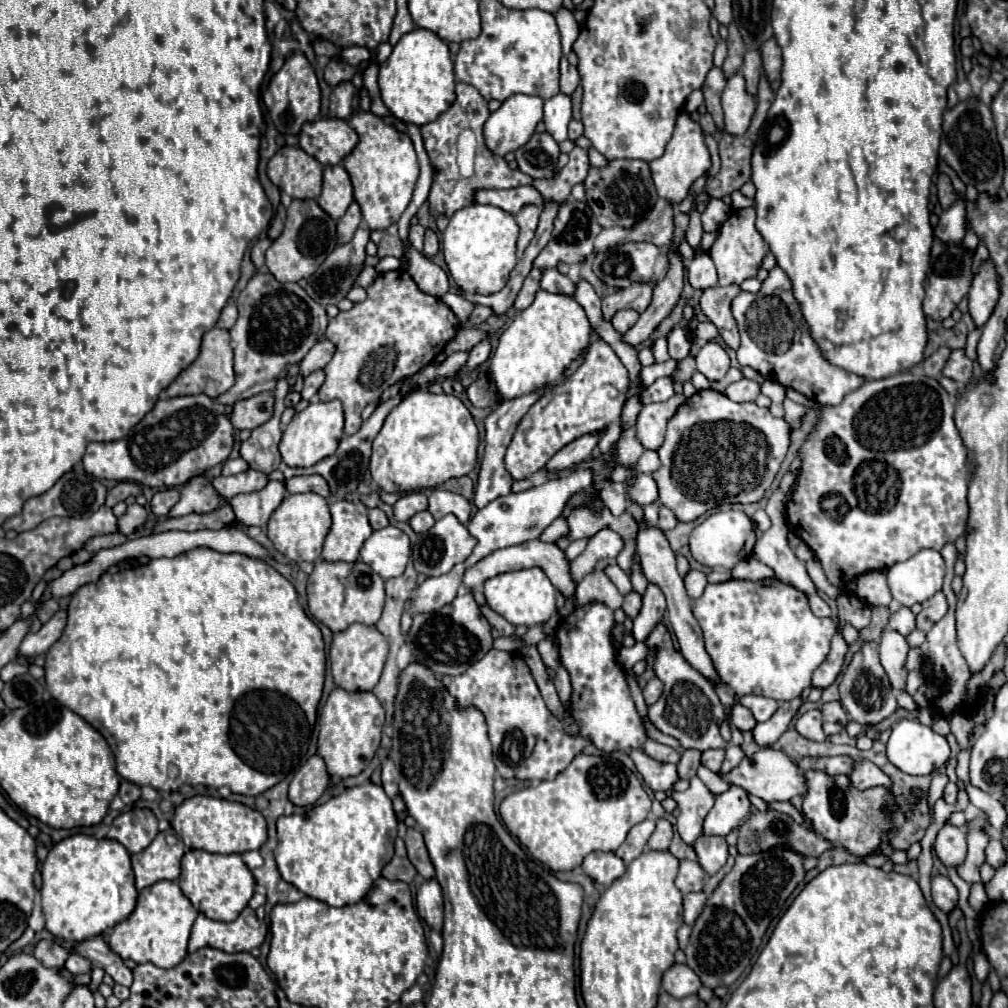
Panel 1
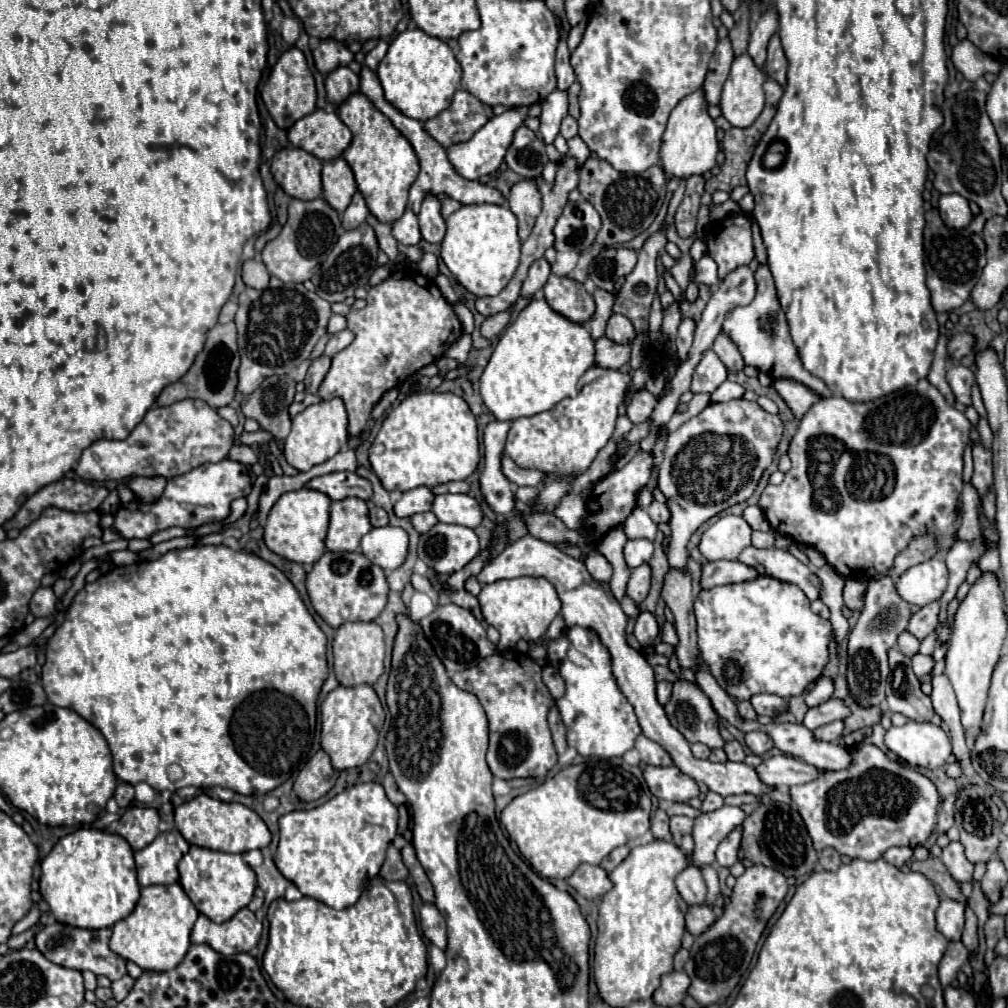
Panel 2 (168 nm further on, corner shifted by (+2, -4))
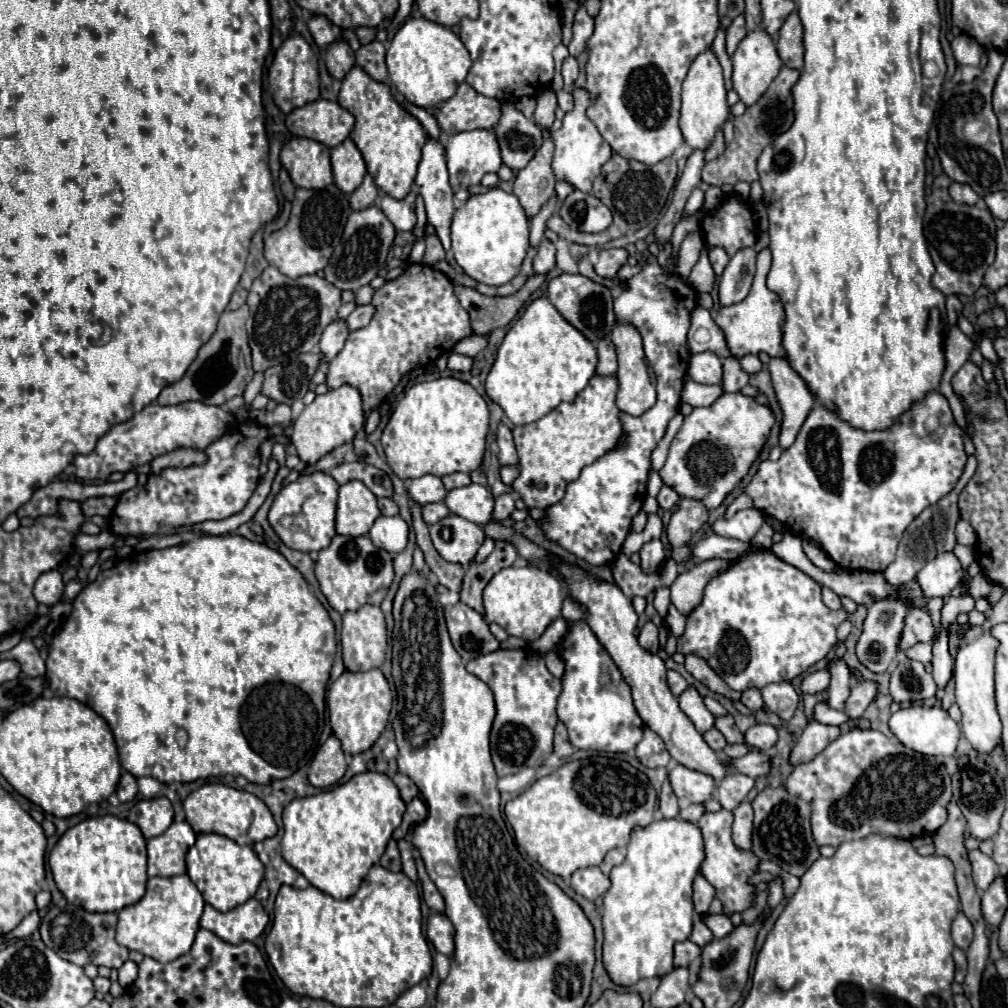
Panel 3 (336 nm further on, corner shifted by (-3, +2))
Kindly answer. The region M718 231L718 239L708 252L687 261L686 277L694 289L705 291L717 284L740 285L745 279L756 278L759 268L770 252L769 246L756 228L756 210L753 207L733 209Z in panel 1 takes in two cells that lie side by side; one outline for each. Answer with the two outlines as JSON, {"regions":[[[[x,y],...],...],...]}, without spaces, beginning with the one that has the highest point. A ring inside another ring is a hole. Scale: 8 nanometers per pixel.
{"regions":[[[[755,208],[733,209],[718,231],[718,239],[708,250],[708,254],[716,267],[718,284],[721,286],[740,285],[744,283],[745,279],[756,278],[757,272],[770,249],[756,228]]],[[[708,252],[687,261],[686,277],[694,289],[705,291],[705,289],[717,286],[718,274]]]]}

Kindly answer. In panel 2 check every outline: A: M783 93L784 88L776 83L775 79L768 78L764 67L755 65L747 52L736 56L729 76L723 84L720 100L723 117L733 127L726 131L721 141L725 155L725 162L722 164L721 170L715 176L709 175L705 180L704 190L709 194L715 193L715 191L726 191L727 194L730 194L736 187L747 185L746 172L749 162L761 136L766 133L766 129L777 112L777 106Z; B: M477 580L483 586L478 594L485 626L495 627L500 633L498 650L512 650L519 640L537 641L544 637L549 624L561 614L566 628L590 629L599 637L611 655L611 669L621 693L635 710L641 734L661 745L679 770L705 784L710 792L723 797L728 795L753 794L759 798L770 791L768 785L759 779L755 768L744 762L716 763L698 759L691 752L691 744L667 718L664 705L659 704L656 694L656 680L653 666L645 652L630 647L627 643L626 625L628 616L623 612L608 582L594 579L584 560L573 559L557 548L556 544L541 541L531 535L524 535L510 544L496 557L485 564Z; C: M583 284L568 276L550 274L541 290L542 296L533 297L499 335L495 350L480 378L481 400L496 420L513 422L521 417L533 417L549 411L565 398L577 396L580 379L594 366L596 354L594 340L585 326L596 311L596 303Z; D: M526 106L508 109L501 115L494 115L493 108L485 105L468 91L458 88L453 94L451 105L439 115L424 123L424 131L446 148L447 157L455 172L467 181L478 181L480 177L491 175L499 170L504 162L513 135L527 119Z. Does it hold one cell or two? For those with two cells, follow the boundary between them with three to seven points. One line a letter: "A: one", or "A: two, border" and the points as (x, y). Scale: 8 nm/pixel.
A: two, border (768, 78), (763, 83), (762, 111), (748, 126), (733, 127)
B: two, border (483, 586), (495, 580), (515, 576), (543, 577), (556, 592), (561, 606), (560, 613)
C: two, border (542, 295), (544, 300), (562, 316), (584, 325)
D: two, border (494, 115), (461, 142), (455, 142), (446, 148)

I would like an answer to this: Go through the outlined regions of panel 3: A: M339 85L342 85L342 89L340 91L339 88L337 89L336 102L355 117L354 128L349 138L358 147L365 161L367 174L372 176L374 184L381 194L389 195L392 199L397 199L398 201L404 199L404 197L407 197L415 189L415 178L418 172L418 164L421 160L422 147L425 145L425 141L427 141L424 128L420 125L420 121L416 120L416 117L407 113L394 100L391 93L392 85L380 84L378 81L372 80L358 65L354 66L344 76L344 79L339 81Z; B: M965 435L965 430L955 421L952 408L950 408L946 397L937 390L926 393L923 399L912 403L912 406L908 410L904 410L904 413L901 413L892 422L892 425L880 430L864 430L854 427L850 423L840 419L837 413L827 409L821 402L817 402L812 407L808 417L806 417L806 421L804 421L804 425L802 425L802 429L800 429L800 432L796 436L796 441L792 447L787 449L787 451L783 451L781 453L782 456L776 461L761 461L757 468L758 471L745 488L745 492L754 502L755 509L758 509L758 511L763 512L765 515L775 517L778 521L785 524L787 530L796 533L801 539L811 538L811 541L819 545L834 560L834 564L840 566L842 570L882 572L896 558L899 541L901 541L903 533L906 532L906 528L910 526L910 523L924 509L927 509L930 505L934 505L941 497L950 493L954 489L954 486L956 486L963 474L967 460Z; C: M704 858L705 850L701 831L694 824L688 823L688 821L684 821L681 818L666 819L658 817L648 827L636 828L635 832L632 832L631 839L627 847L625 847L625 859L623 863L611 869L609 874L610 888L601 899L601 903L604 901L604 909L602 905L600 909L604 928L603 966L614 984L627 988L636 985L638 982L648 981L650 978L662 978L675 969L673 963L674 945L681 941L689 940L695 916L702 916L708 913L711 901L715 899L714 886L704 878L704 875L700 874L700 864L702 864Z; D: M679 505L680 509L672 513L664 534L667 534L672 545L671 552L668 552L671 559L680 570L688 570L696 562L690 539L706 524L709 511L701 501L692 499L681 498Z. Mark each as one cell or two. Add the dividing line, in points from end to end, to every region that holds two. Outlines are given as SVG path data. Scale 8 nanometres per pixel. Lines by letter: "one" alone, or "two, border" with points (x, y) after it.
A: one
B: one
C: two, border (699, 871), (692, 881), (692, 903), (693, 911), (696, 914)
D: one

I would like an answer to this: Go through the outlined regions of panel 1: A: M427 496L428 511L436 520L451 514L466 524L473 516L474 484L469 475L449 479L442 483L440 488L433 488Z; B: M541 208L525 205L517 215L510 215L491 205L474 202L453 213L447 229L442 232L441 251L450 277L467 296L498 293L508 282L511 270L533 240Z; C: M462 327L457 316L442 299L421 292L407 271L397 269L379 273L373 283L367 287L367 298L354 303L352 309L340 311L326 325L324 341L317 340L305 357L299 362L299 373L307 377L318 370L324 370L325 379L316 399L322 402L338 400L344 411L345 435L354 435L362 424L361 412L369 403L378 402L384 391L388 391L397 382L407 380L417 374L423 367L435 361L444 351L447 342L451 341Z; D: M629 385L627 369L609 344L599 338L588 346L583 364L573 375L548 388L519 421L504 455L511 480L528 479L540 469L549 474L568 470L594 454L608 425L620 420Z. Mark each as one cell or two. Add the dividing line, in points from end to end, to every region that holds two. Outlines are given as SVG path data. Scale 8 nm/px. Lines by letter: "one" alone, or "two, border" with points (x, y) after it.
A: two, border (439, 488), (462, 494), (471, 502)
B: two, border (515, 216), (514, 220), (518, 227), (515, 254), (518, 257)
C: two, border (326, 339), (334, 346), (334, 351), (323, 367), (324, 369)
D: two, border (605, 430), (601, 429), (598, 432), (585, 433), (567, 442), (544, 465), (544, 469)

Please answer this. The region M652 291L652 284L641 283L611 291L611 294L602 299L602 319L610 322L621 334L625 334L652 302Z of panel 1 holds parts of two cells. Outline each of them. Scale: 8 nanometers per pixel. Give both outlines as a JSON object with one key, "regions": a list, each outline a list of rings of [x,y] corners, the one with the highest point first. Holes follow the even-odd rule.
{"regions":[[[[635,283],[621,290],[611,291],[602,299],[602,319],[610,322],[621,309],[634,309],[640,314],[652,302],[652,284]]],[[[621,309],[613,315],[610,323],[617,331],[620,331],[621,334],[625,334],[626,331],[629,331],[629,329],[637,323],[639,317],[640,313],[634,309]]]]}

